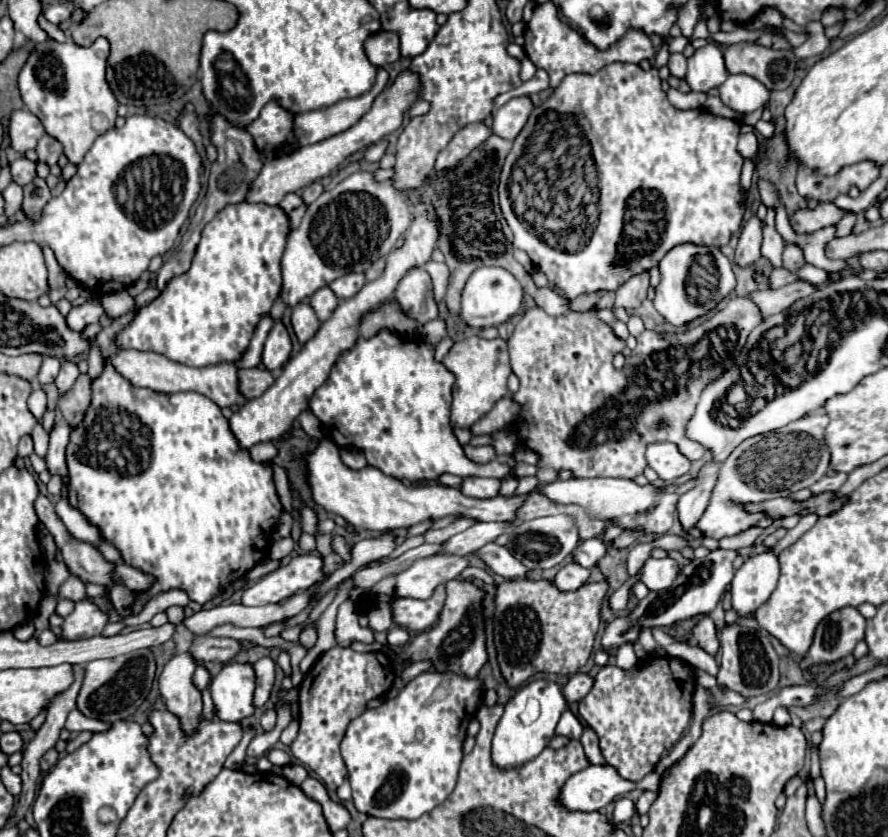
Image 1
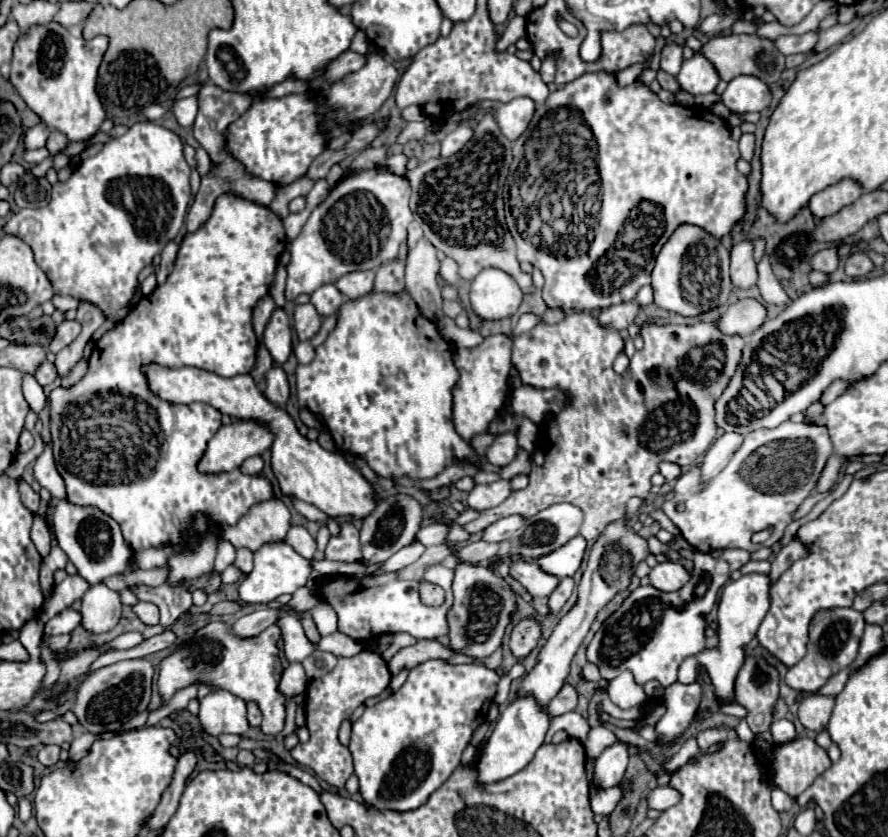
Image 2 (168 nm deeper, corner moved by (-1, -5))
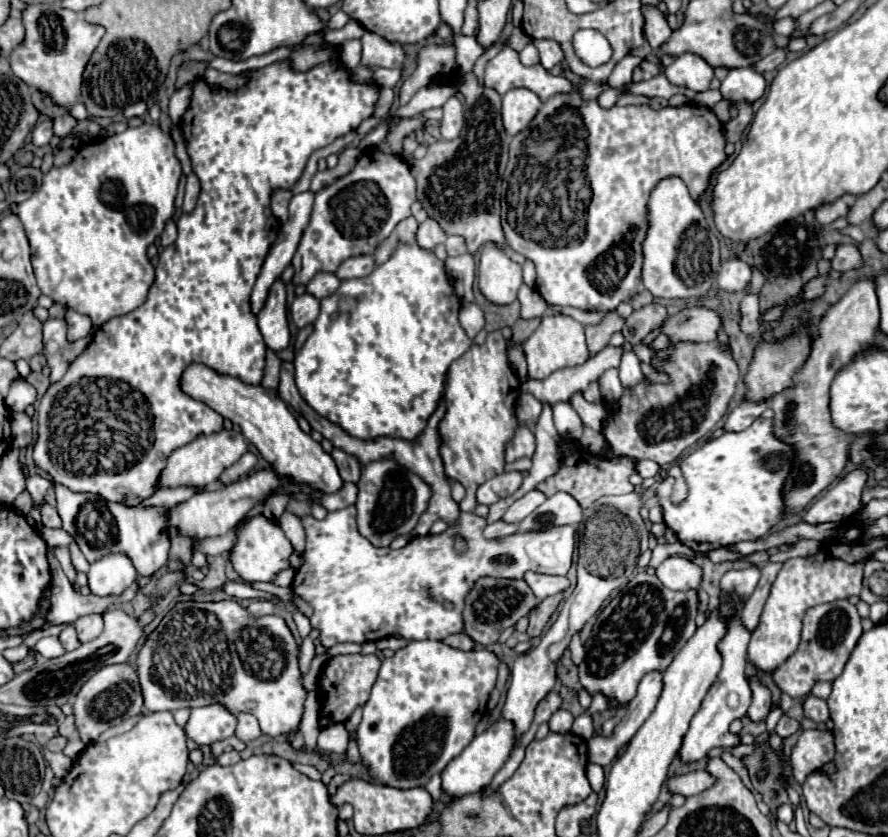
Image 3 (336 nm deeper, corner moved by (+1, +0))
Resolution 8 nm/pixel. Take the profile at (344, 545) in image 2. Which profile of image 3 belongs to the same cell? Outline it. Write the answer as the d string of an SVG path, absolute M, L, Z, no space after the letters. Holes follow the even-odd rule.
M347 506L343 510L329 512L323 520L315 520L313 516L301 518L307 534L307 544L303 552L303 564L293 578L291 590L313 606L313 616L309 618L311 628L319 630L319 640L327 648L339 642L377 642L391 636L391 632L401 634L401 638L405 640L443 640L449 634L463 632L465 598L479 578L491 576L519 580L529 570L539 574L565 576L571 568L571 558L575 550L575 526L553 526L547 530L529 530L497 540L487 540L483 536L487 520L473 512L461 512L457 522L449 526L443 534L413 536L407 546L399 550L377 548L359 534L355 514L355 506ZM455 538L465 540L465 552L459 554L455 550ZM443 602L453 602L453 610L447 610Z

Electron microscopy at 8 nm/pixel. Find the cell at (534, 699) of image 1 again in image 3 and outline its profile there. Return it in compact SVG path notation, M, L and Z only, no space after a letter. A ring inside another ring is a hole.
M505 720L495 722L483 734L475 736L465 746L465 750L443 768L443 772L441 772L441 790L445 794L449 794L451 798L461 798L461 796L467 796L467 794L481 792L491 782L491 778L497 774L497 770L505 764L505 760L509 758L509 754L513 750L513 744L515 744L513 724L509 724Z

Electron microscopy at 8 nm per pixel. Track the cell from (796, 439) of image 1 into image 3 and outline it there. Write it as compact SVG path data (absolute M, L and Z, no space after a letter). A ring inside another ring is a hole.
M757 418L749 428L741 432L725 432L721 438L711 440L697 448L693 454L681 460L683 478L687 482L687 498L679 504L669 502L667 496L667 478L659 482L657 496L663 506L663 520L665 524L675 532L677 540L685 546L689 546L695 554L707 554L709 550L731 546L741 540L757 540L763 534L769 532L771 526L775 526L783 518L783 496L781 496L781 484L785 476L789 474L789 464L793 458L793 450L789 444L781 444L773 436L771 420Z

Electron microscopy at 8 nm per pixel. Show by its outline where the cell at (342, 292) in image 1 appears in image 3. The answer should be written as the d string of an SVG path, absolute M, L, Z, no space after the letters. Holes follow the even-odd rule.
M363 254L363 256L353 256L353 258L347 258L339 270L335 272L339 276L339 280L347 280L347 278L361 278L361 276L369 276L369 272L373 272L375 268L375 262L373 262L373 256L369 254Z

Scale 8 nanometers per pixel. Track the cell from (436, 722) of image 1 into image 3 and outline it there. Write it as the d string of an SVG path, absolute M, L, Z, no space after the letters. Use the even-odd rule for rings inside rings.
M439 640L409 642L399 648L393 658L381 662L377 682L373 684L371 698L363 706L363 720L357 730L361 760L369 766L375 782L395 788L425 786L435 772L441 772L457 752L461 752L475 736L475 726L487 710L487 698L497 682L499 658L485 650L473 648L469 652L451 648Z

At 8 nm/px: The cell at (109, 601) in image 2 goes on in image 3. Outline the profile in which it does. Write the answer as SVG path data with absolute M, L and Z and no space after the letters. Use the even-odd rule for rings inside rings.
M123 552L107 554L101 560L91 564L89 570L89 588L97 596L121 594L137 578L137 570L131 564L129 556Z

